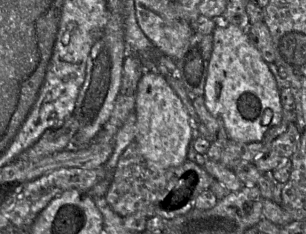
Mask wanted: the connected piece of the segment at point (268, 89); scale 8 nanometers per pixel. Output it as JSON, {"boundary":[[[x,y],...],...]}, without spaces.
{"boundary":[[[225,20],[217,22],[212,34],[213,49],[205,83],[205,105],[221,121],[229,139],[242,143],[259,142],[269,129],[283,120],[281,89],[248,32]]]}

